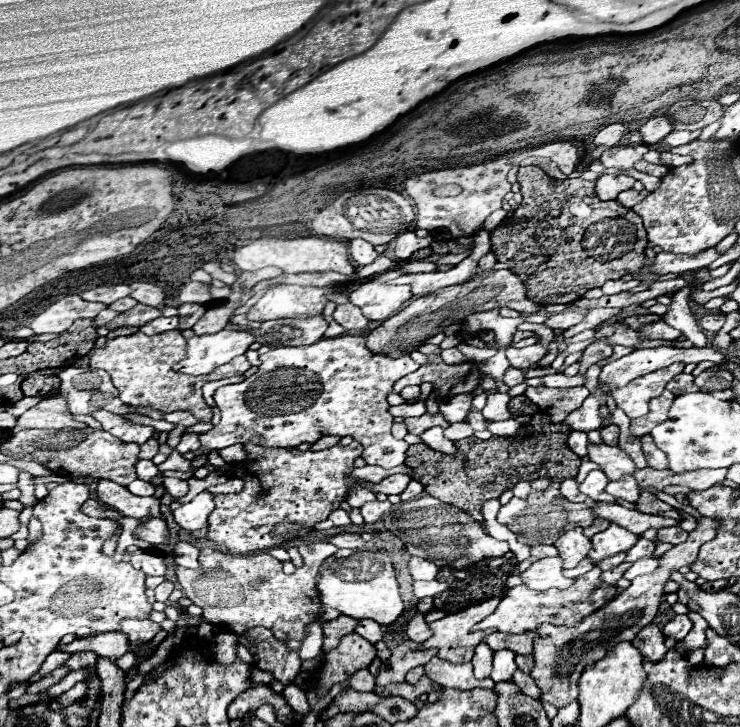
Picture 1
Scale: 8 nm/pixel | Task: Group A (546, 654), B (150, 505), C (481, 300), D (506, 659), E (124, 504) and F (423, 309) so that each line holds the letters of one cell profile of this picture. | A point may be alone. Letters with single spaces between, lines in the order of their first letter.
A
B E
C F
D

